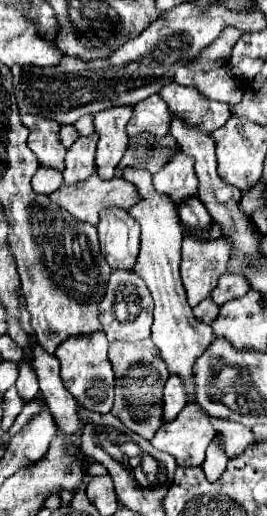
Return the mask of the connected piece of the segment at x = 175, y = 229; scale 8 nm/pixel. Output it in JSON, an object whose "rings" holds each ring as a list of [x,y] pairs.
{"rings":[[[125,168],[121,178],[131,182],[139,194],[139,202],[127,208],[127,214],[131,214],[141,224],[141,252],[133,270],[141,274],[155,300],[155,322],[151,328],[151,340],[157,346],[169,372],[179,374],[183,378],[187,396],[189,400],[193,400],[193,364],[199,358],[199,354],[203,354],[203,350],[211,344],[213,330],[209,324],[201,322],[193,314],[193,308],[187,304],[185,290],[179,278],[179,258],[183,242],[181,220],[175,210],[175,204],[171,204],[171,198],[167,198],[167,194],[159,194],[151,186],[151,172]]]}

